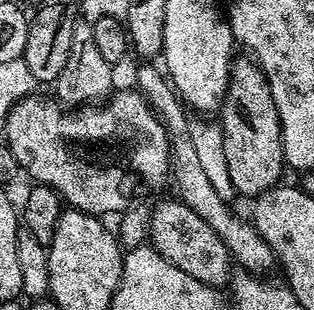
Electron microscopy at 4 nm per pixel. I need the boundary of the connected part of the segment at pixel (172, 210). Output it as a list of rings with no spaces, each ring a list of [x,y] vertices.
[[[170,200],[161,202],[159,206],[156,204],[151,210],[151,248],[159,252],[169,263],[173,263],[173,267],[185,271],[185,275],[193,275],[193,279],[212,287],[226,286],[232,276],[231,269],[233,270],[231,252],[225,247],[225,243],[221,243],[221,239],[215,236],[213,227],[209,227],[205,219],[201,219],[195,211],[185,207],[182,201]]]

